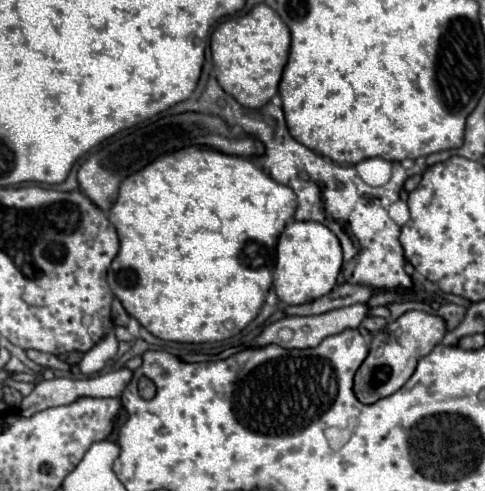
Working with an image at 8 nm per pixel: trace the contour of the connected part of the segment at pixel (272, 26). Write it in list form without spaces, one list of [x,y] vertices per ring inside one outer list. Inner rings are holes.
[[[256,4],[248,14],[218,24],[210,38],[210,50],[216,80],[222,90],[246,108],[262,108],[278,94],[278,84],[290,52],[290,32],[270,6]]]

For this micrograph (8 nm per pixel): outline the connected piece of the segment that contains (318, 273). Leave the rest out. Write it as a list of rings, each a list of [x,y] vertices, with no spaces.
[[[292,220],[278,240],[278,260],[274,270],[274,292],[284,304],[306,304],[328,294],[342,266],[342,248],[334,232],[312,220]]]

